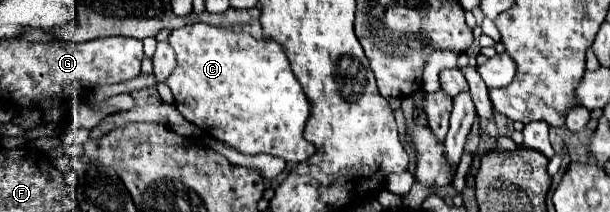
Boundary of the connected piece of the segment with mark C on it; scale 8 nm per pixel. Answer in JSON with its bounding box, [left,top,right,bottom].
[168,23,314,163]

